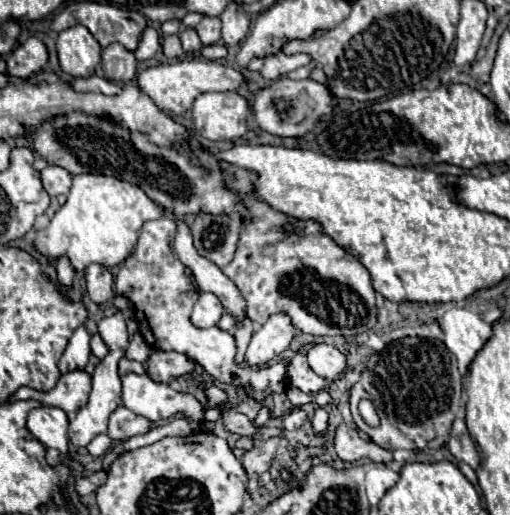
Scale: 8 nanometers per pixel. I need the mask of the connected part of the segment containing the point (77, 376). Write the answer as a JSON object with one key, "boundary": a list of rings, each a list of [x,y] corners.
{"boundary":[[[84,369],[68,371],[68,373],[60,375],[54,389],[50,389],[46,393],[34,393],[34,391],[28,391],[28,393],[30,393],[28,395],[30,399],[38,399],[46,407],[60,407],[66,413],[78,411],[80,407],[84,407],[88,403],[90,373]]]}

